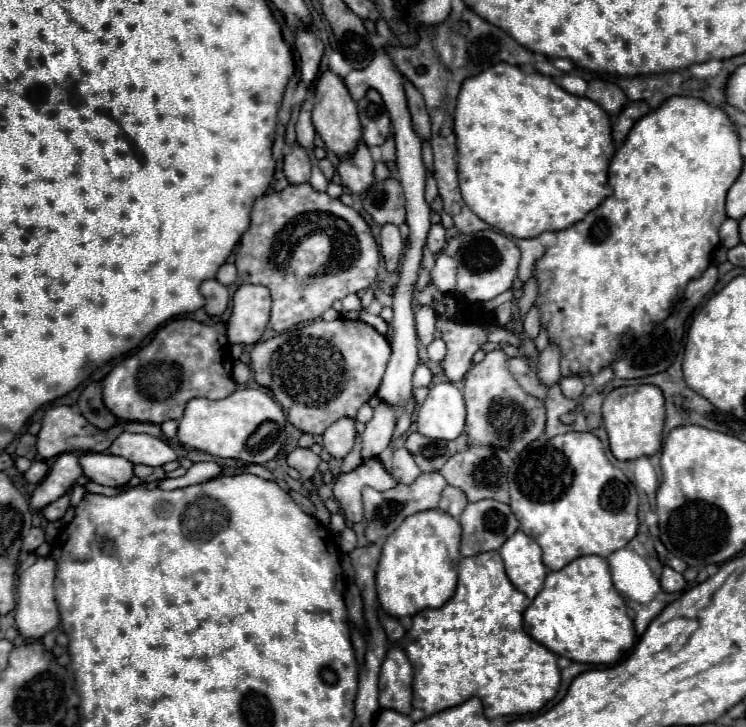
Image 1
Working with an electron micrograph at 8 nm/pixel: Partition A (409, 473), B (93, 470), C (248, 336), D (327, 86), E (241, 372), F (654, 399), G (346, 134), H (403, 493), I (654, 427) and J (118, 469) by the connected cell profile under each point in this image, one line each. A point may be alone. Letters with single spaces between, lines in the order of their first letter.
A
B J
C
D G
E
F I
H

